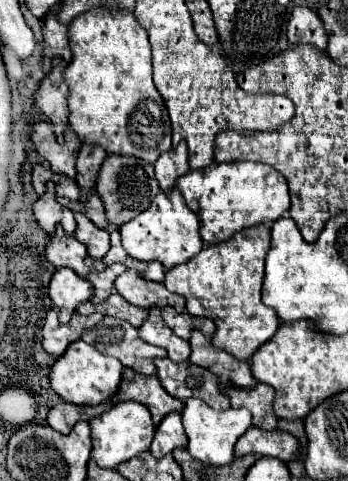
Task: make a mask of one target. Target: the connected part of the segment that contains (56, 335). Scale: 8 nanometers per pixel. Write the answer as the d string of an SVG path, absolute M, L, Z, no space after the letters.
M55 307L49 309L43 325L43 349L53 357L61 357L69 347L69 343L79 339L87 329L85 317L81 317L79 313L75 313L67 325L59 323L57 315L59 315L59 309Z

